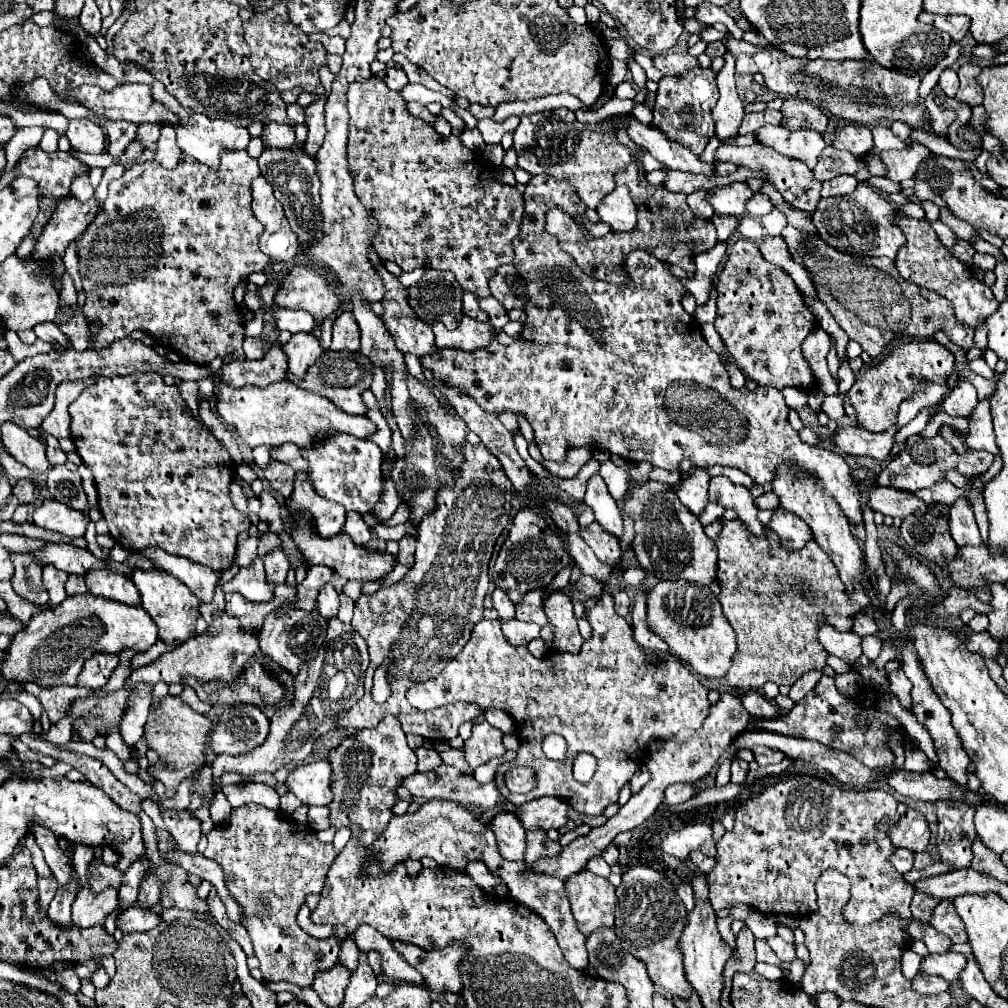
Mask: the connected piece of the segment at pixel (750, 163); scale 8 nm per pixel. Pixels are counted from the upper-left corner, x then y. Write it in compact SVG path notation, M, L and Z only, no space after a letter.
M722 144L716 152L716 160L724 160L724 162L734 162L738 166L744 166L744 168L750 168L750 170L764 170L768 174L768 182L772 182L778 192L784 196L786 202L798 206L800 210L808 212L808 214L814 214L816 210L816 204L820 200L820 190L822 190L822 182L818 182L812 174L810 168L804 166L804 162L798 162L798 160L790 160L782 154L778 154L776 150L770 150L770 148L762 148L758 144L752 144L752 146L728 146L728 144Z

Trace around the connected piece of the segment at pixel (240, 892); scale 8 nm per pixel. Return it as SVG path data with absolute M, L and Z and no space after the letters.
M252 802L240 808L232 808L230 822L225 828L224 826L214 827L207 834L207 841L204 856L222 866L228 892L242 910L242 926L248 930L248 936L254 946L254 954L260 960L260 970L264 980L274 980L274 982L286 980L300 988L308 988L312 986L318 972L334 968L334 964L338 962L340 942L336 938L314 938L296 924L296 914L304 898L308 894L320 894L324 886L326 874L336 858L334 846L318 842L318 838L314 836L314 830L308 825L299 824L274 810L268 810Z

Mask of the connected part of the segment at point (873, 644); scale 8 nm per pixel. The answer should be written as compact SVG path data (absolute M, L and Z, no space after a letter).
M880 634L878 636L866 636L862 640L862 652L870 660L876 660L876 656L880 654L880 650L882 650L882 636Z

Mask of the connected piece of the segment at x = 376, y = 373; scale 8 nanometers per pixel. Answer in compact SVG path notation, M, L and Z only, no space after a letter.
M372 364L372 382L371 382L370 390L375 395L379 403L380 410L385 418L387 412L389 411L389 406L387 405L384 398L384 392L386 386L387 383L383 371L380 370L380 368L378 368L377 366L374 366L374 364Z

